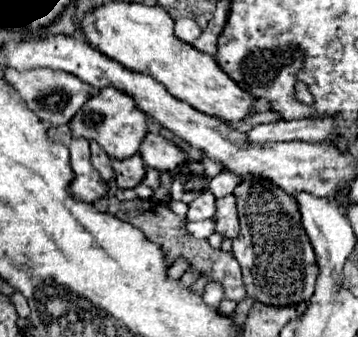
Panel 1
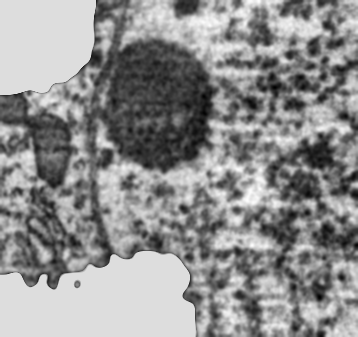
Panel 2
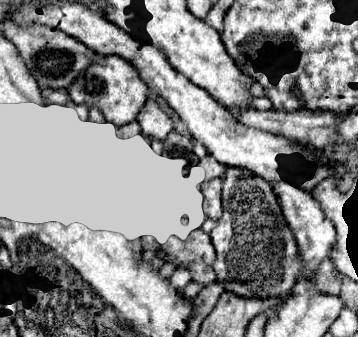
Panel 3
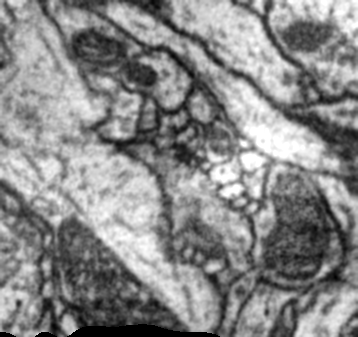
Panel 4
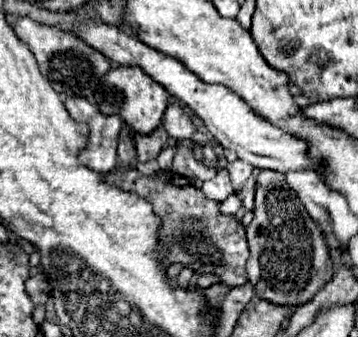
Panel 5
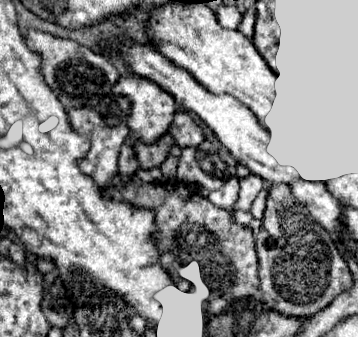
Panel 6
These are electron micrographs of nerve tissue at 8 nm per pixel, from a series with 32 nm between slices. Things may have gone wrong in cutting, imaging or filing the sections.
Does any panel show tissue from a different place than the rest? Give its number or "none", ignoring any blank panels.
2

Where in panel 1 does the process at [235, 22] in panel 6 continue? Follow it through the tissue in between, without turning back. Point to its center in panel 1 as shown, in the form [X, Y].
[186, 29]

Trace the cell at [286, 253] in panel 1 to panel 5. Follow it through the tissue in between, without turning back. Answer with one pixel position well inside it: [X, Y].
[287, 256]

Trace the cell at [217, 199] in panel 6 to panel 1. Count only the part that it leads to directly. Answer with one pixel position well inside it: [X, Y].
[204, 208]

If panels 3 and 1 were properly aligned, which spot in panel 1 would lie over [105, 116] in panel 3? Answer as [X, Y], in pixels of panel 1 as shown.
[106, 151]

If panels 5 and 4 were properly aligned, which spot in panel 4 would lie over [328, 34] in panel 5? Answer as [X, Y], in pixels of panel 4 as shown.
[352, 25]

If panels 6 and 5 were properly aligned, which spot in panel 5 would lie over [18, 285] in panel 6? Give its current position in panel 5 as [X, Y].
[2, 265]

